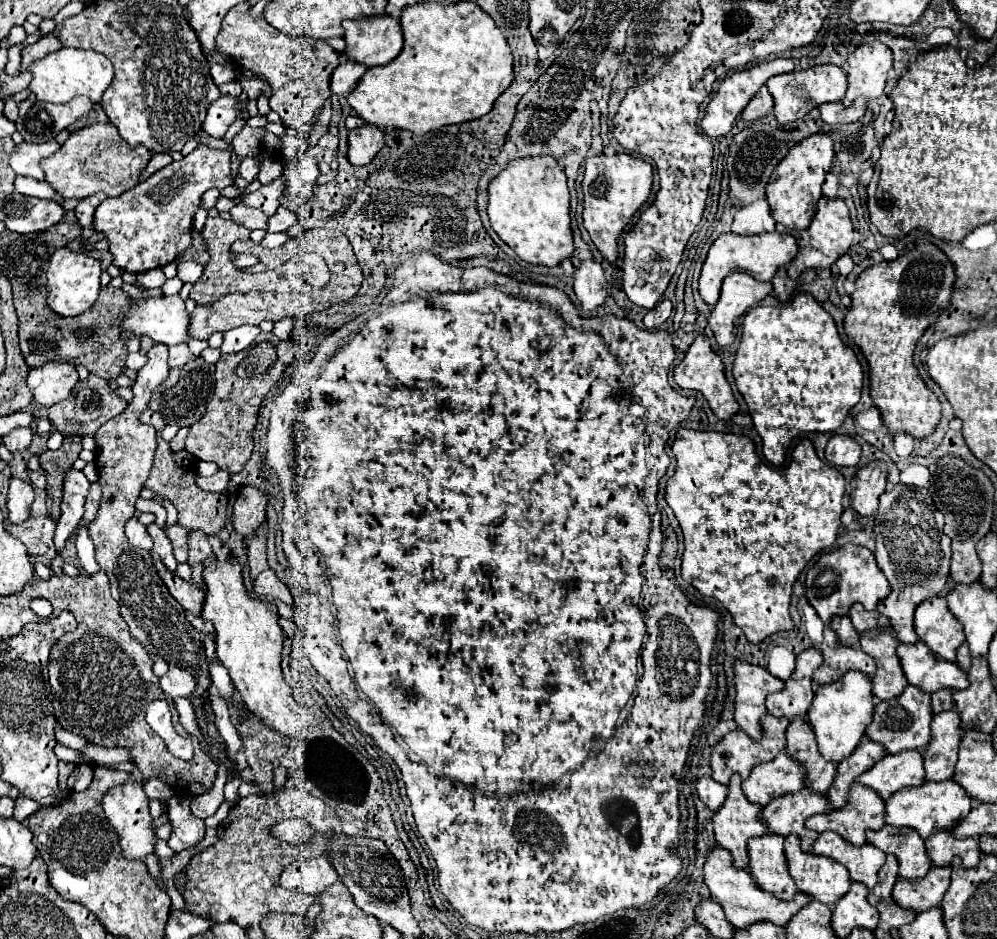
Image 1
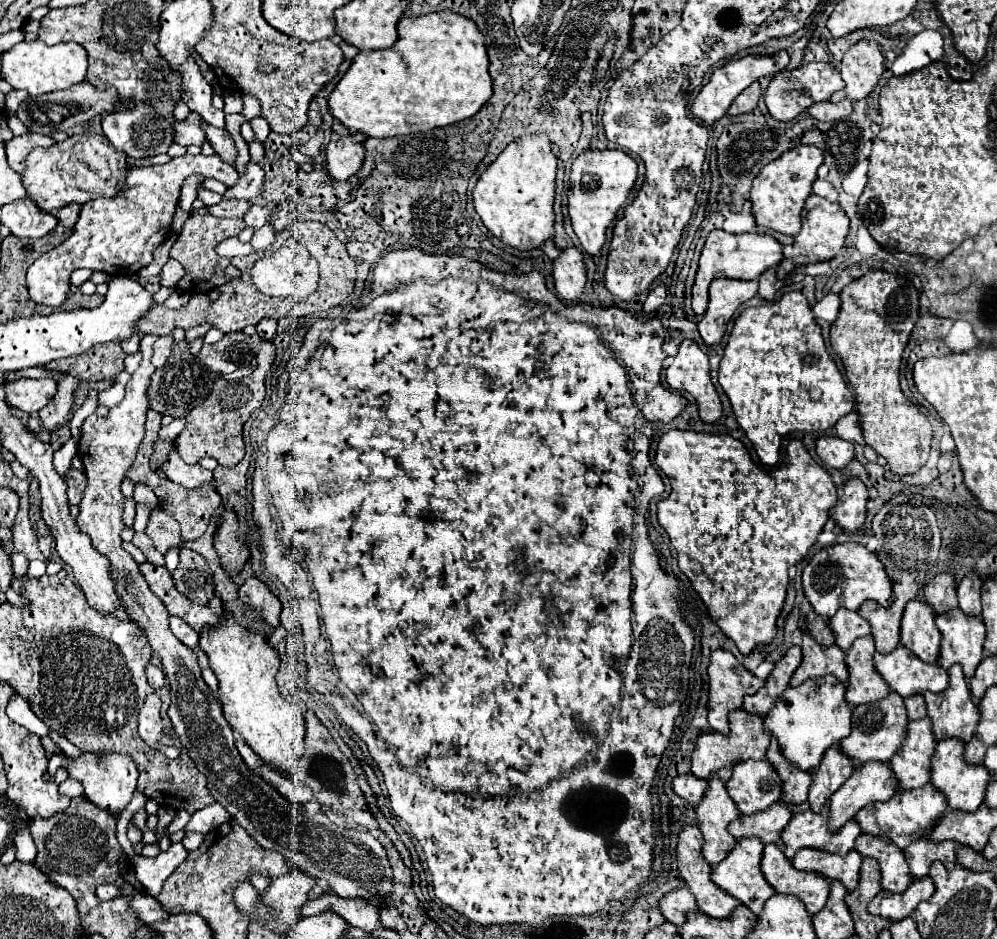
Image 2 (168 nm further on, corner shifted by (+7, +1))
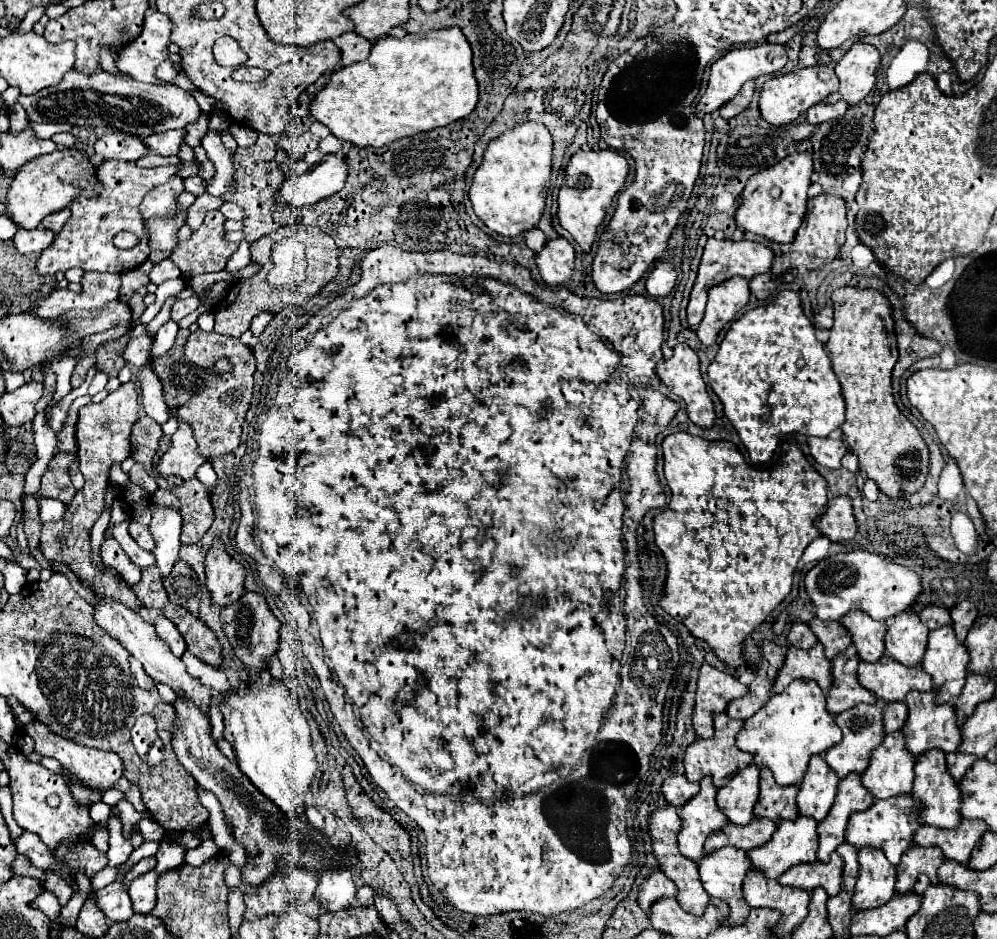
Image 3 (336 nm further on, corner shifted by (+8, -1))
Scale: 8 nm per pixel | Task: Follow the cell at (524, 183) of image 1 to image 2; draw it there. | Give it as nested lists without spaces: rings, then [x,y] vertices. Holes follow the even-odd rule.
[[[524,135],[510,143],[496,161],[480,175],[474,187],[474,209],[486,229],[504,245],[534,251],[554,239],[556,157],[546,135]]]

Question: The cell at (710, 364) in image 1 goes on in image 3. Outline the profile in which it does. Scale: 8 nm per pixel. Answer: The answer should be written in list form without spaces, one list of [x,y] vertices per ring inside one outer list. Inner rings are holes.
[[[677,343],[673,347],[673,355],[669,359],[663,359],[655,367],[655,373],[671,393],[685,401],[687,415],[695,425],[713,425],[713,401],[707,393],[707,385],[699,371],[699,357],[689,345]]]

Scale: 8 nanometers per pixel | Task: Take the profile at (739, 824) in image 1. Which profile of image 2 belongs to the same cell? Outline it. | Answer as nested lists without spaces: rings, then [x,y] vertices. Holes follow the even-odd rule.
[[[710,775],[708,781],[710,787],[702,803],[696,807],[696,815],[698,815],[698,827],[706,841],[704,857],[708,863],[718,865],[738,841],[734,835],[730,835],[728,825],[730,821],[740,817],[740,811],[730,799],[724,781],[718,775]]]

